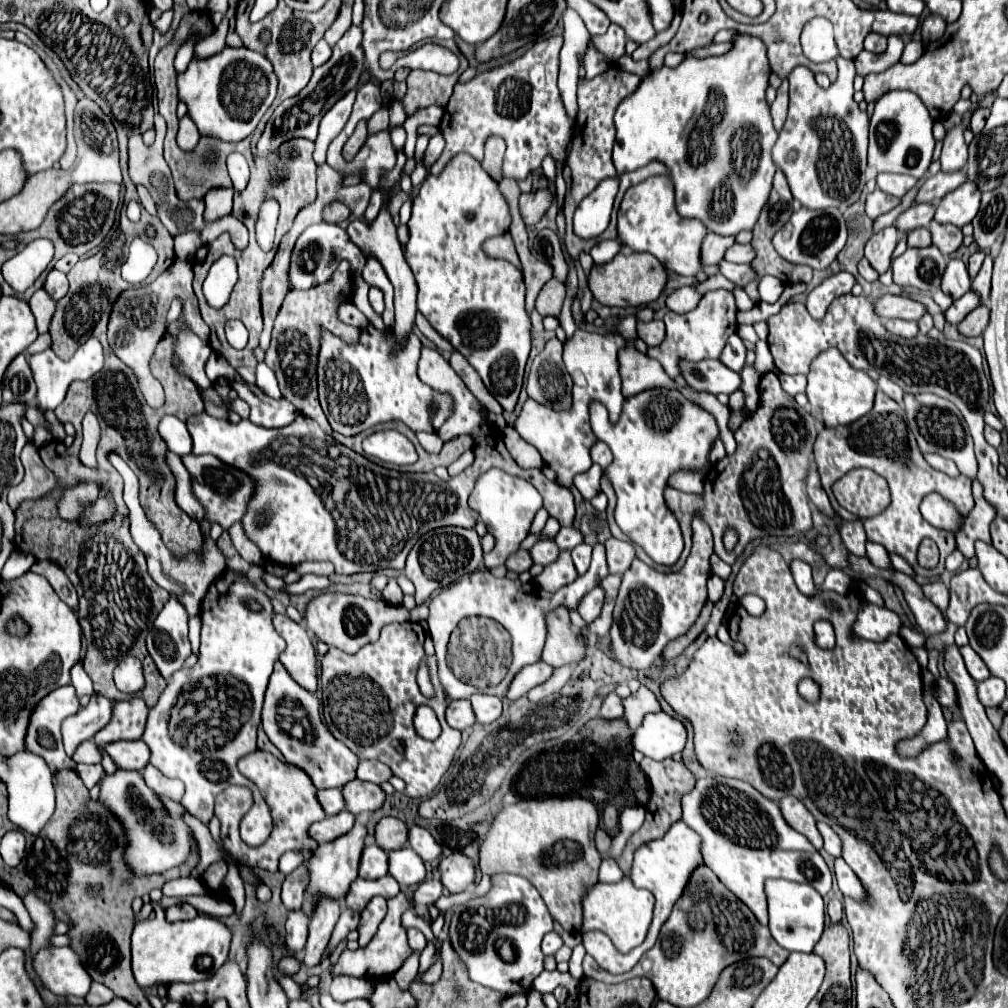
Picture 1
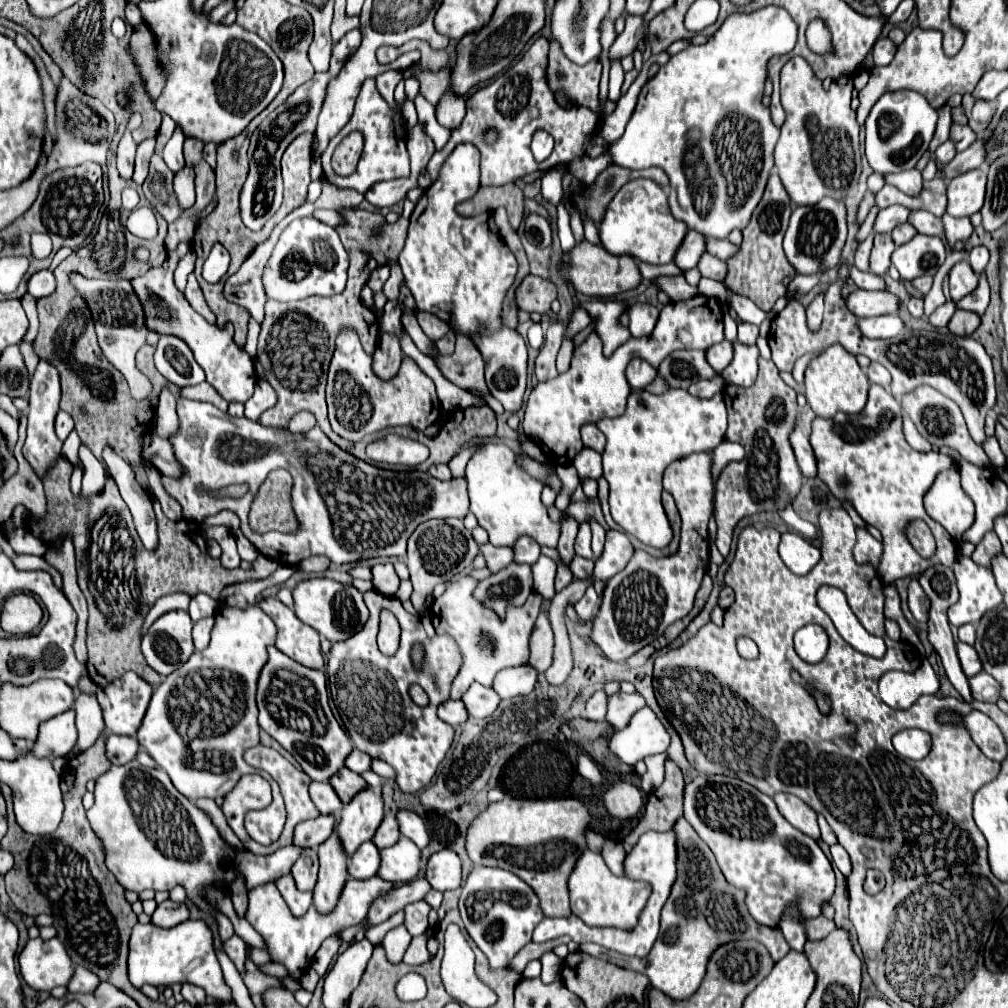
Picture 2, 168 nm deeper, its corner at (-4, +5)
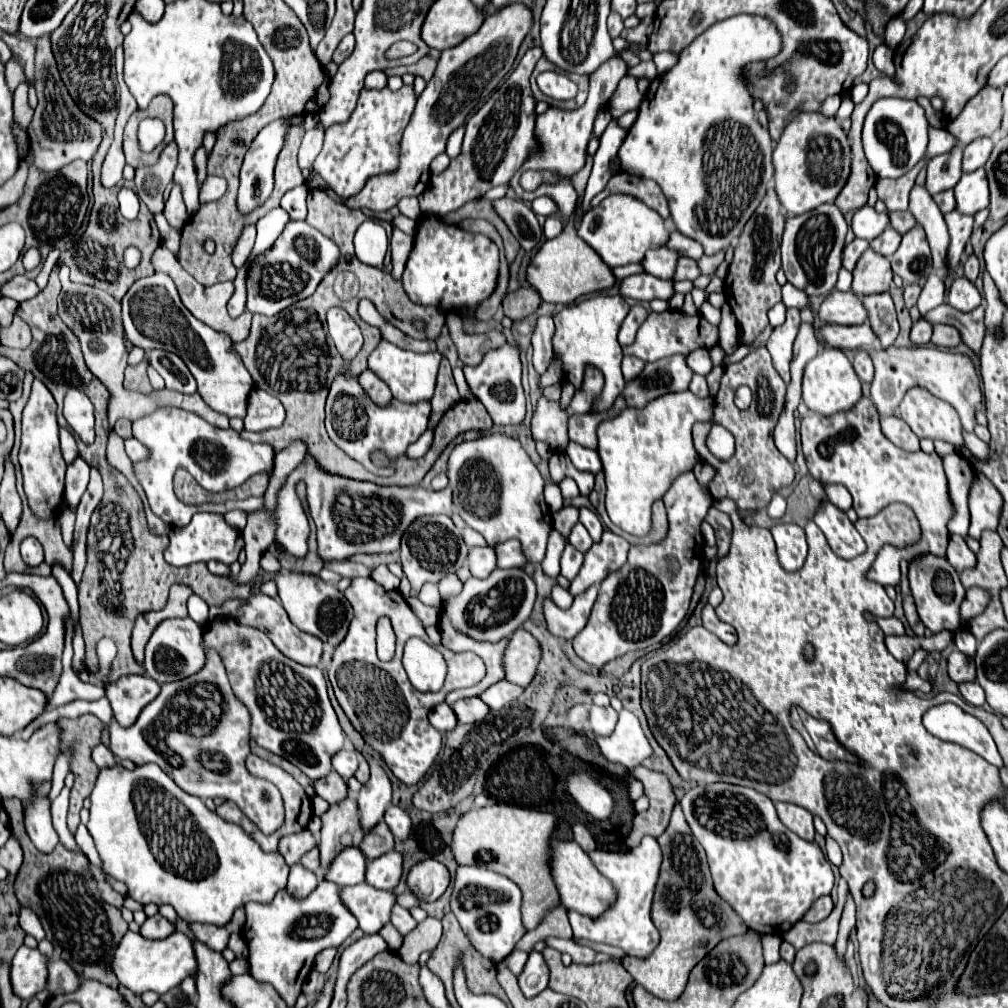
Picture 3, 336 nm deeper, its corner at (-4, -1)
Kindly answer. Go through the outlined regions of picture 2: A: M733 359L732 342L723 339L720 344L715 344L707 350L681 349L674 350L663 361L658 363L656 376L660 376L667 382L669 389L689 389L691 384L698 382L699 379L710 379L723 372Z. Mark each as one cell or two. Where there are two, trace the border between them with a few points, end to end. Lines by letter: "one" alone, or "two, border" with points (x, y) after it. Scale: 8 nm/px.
A: two, border (704, 351), (703, 357), (708, 365), (717, 373)

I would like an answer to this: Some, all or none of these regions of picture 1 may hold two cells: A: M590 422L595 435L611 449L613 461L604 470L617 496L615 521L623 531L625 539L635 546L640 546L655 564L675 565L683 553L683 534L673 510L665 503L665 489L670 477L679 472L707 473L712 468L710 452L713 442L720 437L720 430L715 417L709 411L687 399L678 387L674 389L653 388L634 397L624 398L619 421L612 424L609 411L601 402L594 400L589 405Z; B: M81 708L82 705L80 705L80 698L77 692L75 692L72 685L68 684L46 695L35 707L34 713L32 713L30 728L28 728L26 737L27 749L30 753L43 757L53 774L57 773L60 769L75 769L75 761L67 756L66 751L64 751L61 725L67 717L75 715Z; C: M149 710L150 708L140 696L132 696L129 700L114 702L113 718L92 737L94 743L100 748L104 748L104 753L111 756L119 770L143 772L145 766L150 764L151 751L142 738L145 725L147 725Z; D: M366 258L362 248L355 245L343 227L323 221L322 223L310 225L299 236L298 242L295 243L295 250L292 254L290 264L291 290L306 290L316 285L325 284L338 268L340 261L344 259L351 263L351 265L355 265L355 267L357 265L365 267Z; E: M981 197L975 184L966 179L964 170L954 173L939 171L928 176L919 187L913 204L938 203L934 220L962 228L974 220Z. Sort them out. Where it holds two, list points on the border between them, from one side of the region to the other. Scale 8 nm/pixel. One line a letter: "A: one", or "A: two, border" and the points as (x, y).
A: one
B: one
C: two, border (142, 738), (115, 740), (103, 747)
D: one
E: two, border (967, 181), (950, 190), (937, 202)

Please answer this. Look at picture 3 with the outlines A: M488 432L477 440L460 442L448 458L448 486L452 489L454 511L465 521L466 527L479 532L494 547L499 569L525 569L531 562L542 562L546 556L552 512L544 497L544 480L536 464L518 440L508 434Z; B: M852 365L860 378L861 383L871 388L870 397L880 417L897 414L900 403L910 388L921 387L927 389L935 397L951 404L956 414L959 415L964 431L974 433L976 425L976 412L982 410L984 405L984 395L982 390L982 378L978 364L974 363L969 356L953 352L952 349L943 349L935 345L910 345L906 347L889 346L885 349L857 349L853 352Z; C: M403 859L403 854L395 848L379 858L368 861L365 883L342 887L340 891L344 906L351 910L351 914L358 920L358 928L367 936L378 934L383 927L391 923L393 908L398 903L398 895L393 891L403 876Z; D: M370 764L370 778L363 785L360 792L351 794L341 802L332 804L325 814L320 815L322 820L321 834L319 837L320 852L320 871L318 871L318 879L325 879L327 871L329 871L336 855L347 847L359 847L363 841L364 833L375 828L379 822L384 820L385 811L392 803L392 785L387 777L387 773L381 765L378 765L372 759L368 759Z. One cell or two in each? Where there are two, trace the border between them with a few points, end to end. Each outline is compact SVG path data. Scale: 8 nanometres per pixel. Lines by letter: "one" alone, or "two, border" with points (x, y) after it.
A: two, border (494, 547), (506, 539), (516, 538), (520, 542), (523, 554), (529, 562)
B: two, border (869, 350), (867, 352), (874, 369), (869, 385)
C: two, border (365, 883), (379, 888), (392, 891)
D: two, border (355, 794), (359, 825), (364, 832)

